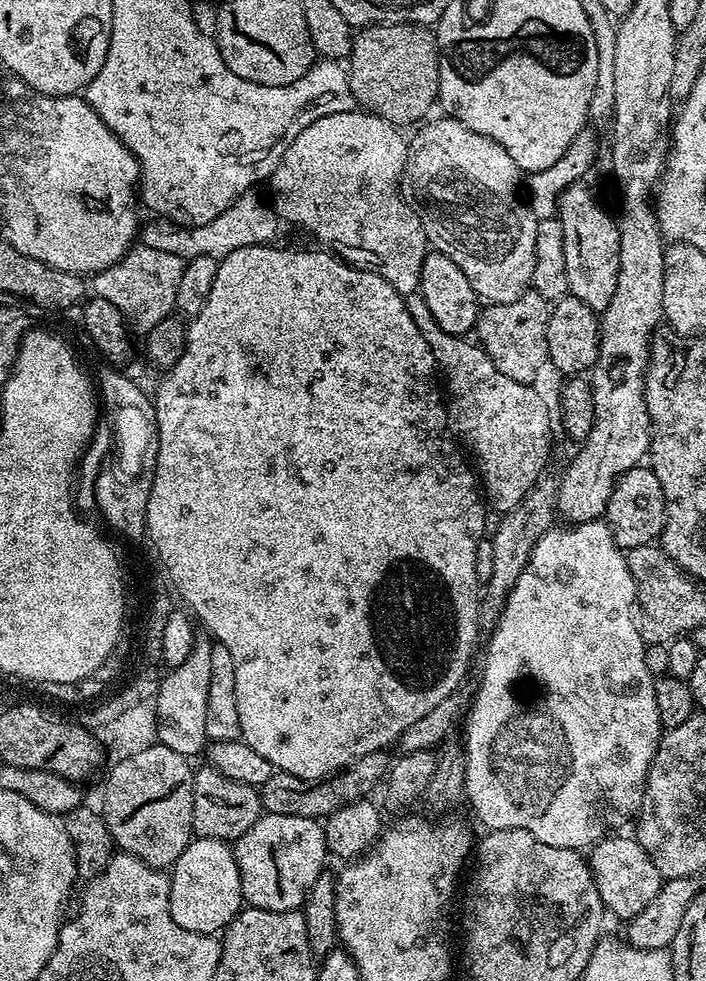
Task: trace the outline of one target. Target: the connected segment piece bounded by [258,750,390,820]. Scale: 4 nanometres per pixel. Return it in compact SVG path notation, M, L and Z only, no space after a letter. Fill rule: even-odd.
M387 751L371 752L360 756L353 764L347 764L339 772L322 780L303 780L294 774L273 771L272 777L259 785L260 807L267 814L294 814L298 818L320 820L334 814L334 810L342 810L342 806L363 800L369 795L371 788L378 789L387 777L390 767L390 757Z

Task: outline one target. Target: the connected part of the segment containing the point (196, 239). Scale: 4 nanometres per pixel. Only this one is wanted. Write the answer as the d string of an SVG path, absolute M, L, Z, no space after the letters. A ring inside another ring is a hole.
M254 192L243 194L220 216L204 225L185 227L159 216L151 219L139 227L139 243L148 248L176 254L185 260L196 256L210 256L221 260L244 246L273 243L278 226L280 227L275 209L267 201L262 202Z

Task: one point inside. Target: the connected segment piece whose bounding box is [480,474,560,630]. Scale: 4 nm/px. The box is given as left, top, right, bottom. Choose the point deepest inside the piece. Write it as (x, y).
(512, 545)

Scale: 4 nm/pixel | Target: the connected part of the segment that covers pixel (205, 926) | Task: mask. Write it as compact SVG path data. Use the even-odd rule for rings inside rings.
M194 838L170 869L170 914L182 930L198 934L223 933L242 911L244 895L236 853L223 840Z

